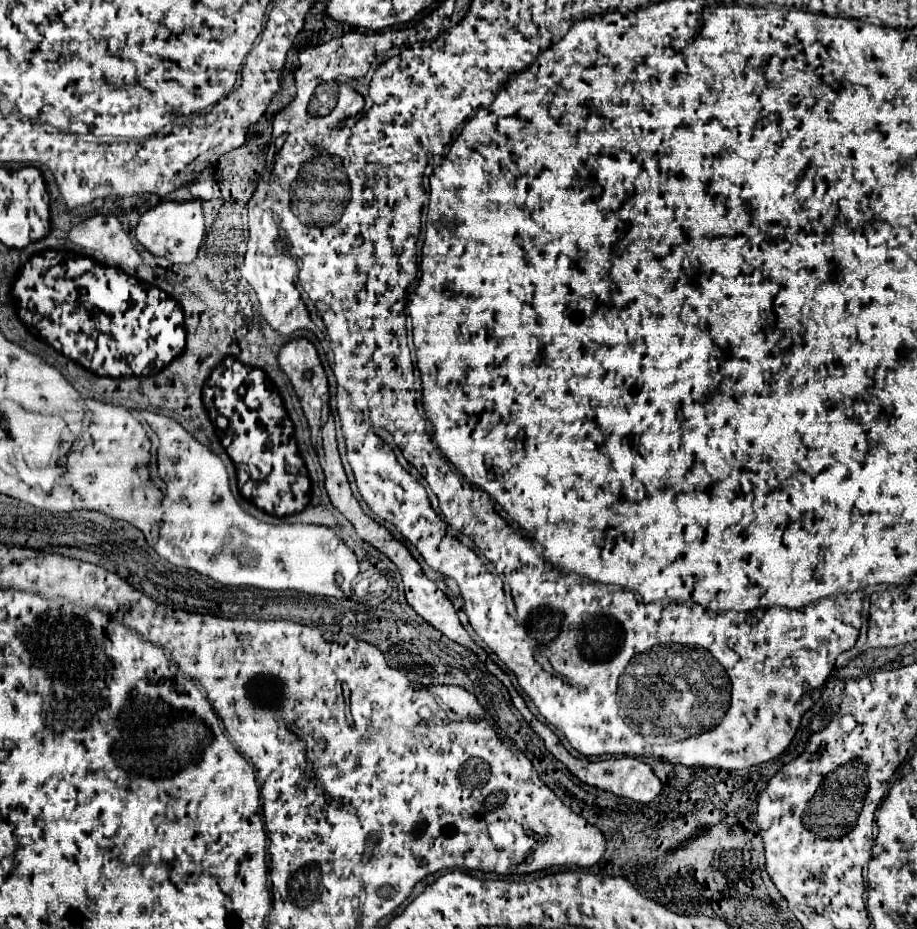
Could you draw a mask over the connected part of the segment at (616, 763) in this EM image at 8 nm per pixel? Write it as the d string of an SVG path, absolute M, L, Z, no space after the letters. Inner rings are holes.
M622 757L622 759L608 759L608 761L588 761L588 759L582 759L580 767L578 769L574 767L572 773L582 783L588 783L592 787L610 791L610 793L614 793L618 797L626 797L626 799L632 799L632 801L638 801L638 803L650 803L662 791L662 783L654 775L652 767L648 763L636 759L636 757Z

